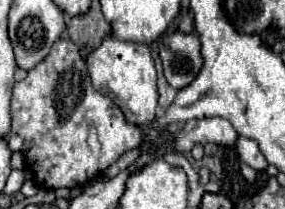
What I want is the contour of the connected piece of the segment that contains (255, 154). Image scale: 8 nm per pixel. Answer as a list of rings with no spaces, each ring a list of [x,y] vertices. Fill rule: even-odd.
[[[239,137],[237,141],[237,151],[239,151],[239,157],[241,161],[245,161],[249,167],[257,169],[257,171],[263,171],[267,167],[267,161],[259,149],[259,145],[253,141],[253,139],[247,139],[247,137]]]

